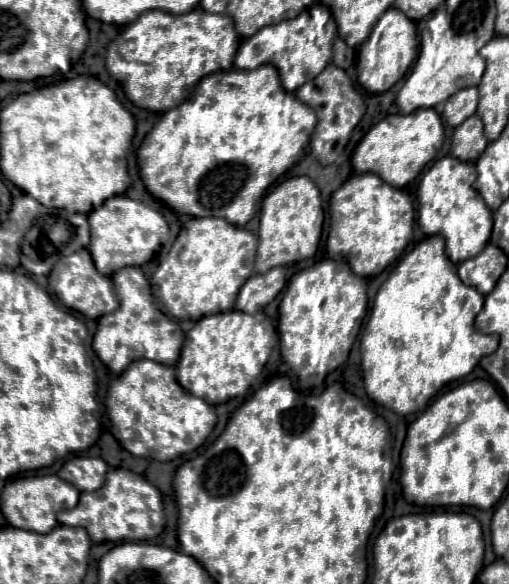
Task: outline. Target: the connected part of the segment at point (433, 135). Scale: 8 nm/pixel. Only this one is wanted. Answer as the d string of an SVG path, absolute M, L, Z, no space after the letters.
M418 109L410 115L388 115L374 125L358 143L352 165L360 173L376 173L394 187L404 187L414 181L422 169L438 155L444 139L442 119L434 109Z

